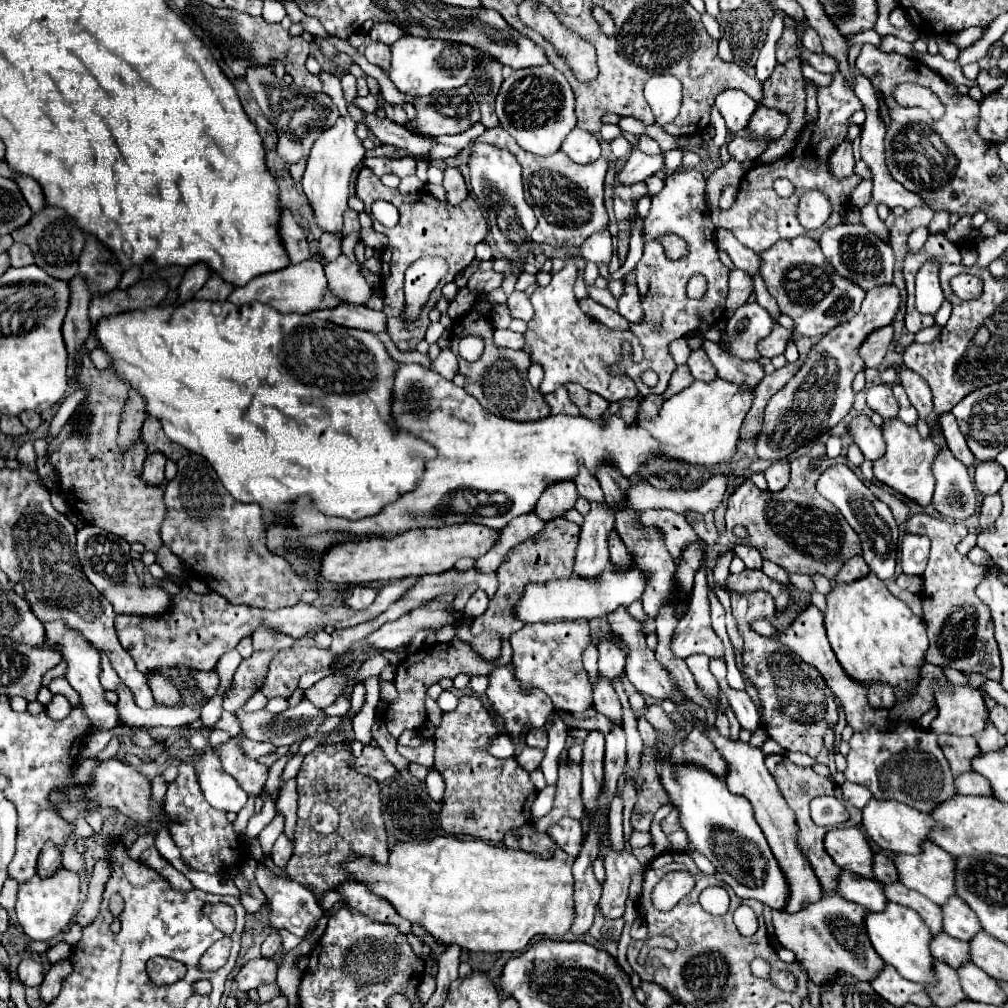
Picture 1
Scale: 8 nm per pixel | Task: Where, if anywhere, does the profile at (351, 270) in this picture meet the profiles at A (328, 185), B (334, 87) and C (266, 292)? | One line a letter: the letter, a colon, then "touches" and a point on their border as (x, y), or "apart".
A: apart
B: apart
C: touches (328, 287)

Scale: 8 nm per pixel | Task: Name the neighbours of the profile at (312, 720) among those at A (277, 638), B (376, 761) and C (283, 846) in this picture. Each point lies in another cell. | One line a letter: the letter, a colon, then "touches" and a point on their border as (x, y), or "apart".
A: apart
B: apart
C: apart

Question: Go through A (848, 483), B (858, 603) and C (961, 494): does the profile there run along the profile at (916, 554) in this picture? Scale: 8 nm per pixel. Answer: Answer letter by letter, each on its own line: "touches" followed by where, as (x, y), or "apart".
A: touches (897, 551)
B: apart
C: apart

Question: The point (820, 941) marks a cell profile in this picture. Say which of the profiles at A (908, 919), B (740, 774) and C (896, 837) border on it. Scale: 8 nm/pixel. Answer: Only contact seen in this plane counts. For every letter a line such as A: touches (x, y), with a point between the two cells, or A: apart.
A: touches (869, 939)
B: touches (805, 906)
C: apart

